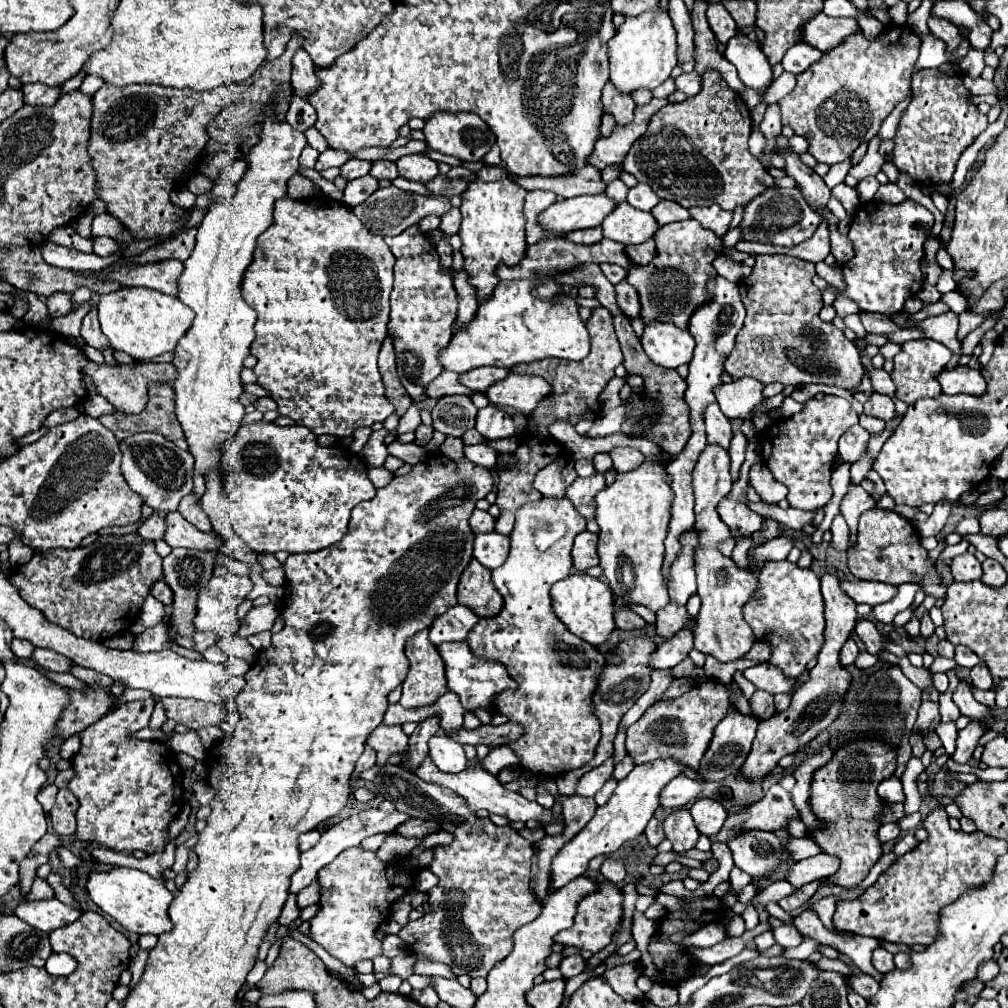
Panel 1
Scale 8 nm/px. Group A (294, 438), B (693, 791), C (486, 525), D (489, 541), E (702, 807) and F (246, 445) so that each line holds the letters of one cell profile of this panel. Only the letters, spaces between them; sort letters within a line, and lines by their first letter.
A F
B
C
D
E

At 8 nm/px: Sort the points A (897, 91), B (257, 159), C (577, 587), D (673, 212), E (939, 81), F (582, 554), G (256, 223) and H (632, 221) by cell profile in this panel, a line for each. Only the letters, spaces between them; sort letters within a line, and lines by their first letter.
A
B G
C
D
E
F
H

